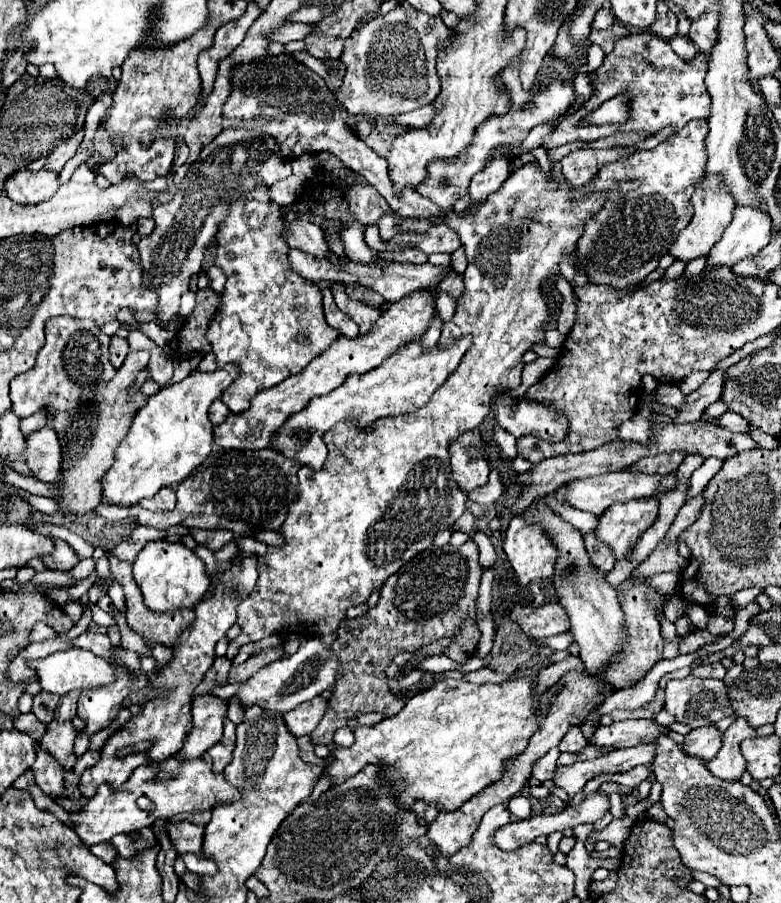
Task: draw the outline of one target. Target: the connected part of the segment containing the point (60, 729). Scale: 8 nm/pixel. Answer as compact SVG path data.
M71 695L61 697L59 705L55 709L53 721L47 725L47 731L43 739L39 741L41 749L47 751L65 771L73 771L75 757L73 757L73 743L77 731L71 725L71 719L75 717L75 699Z

